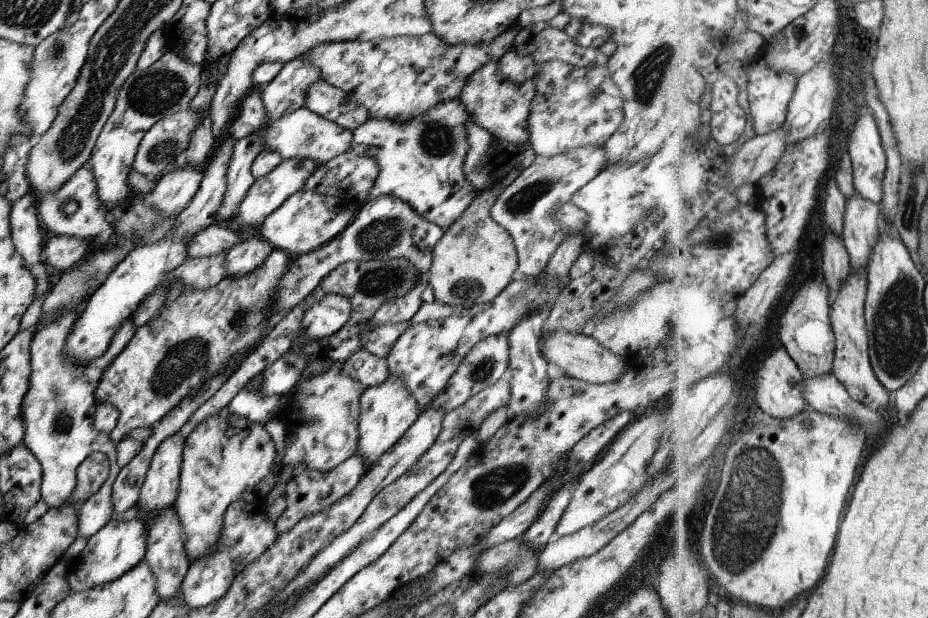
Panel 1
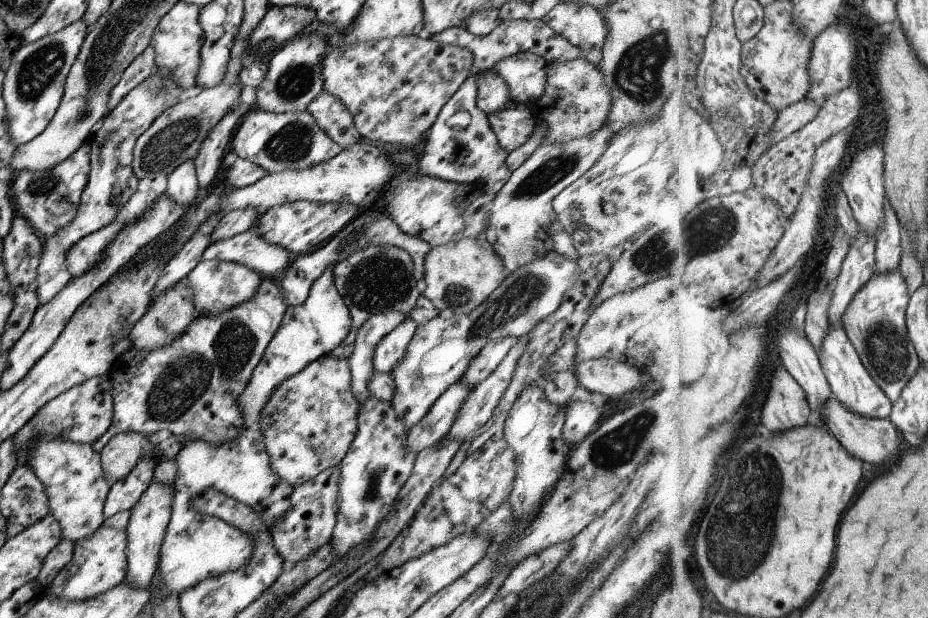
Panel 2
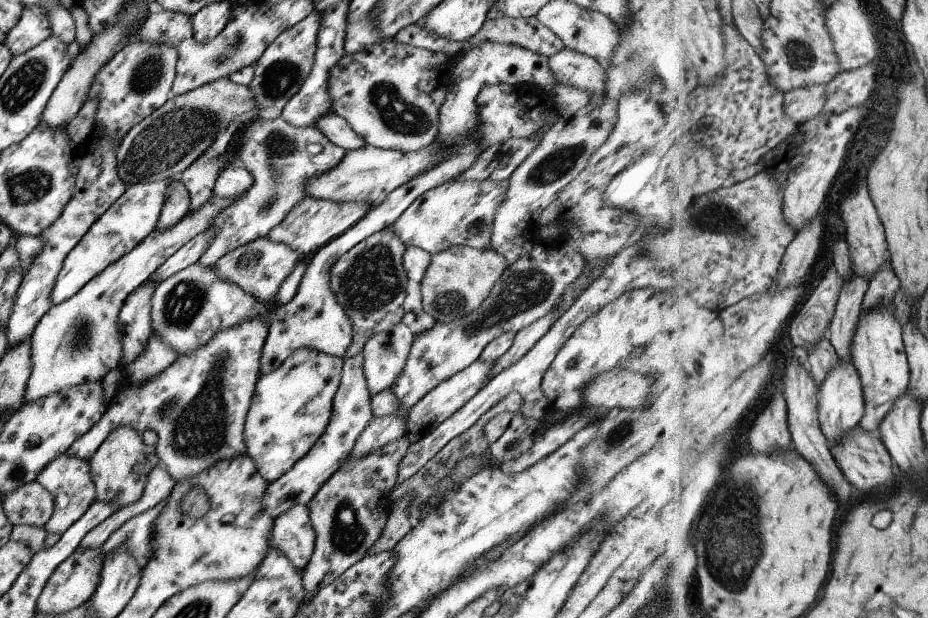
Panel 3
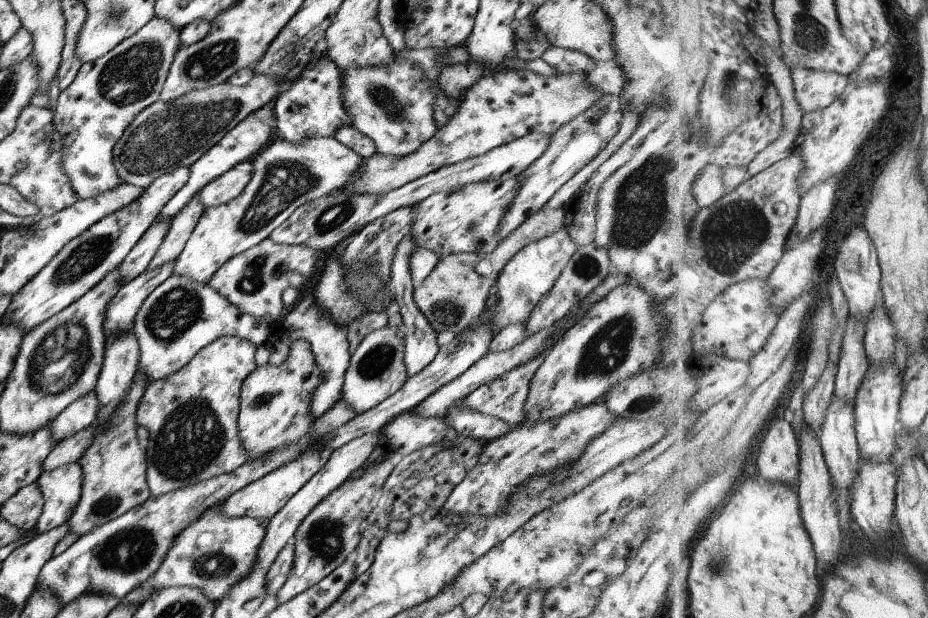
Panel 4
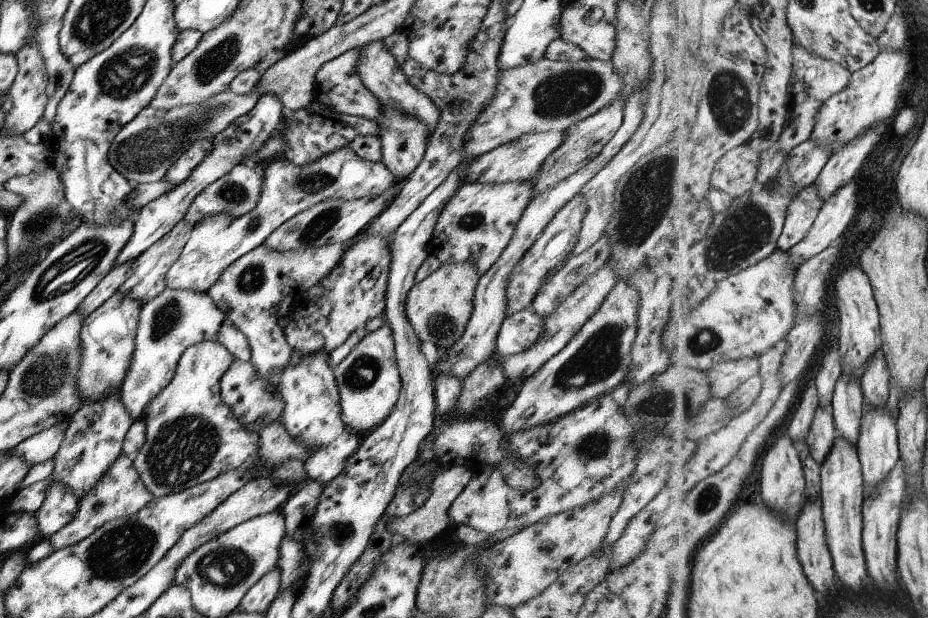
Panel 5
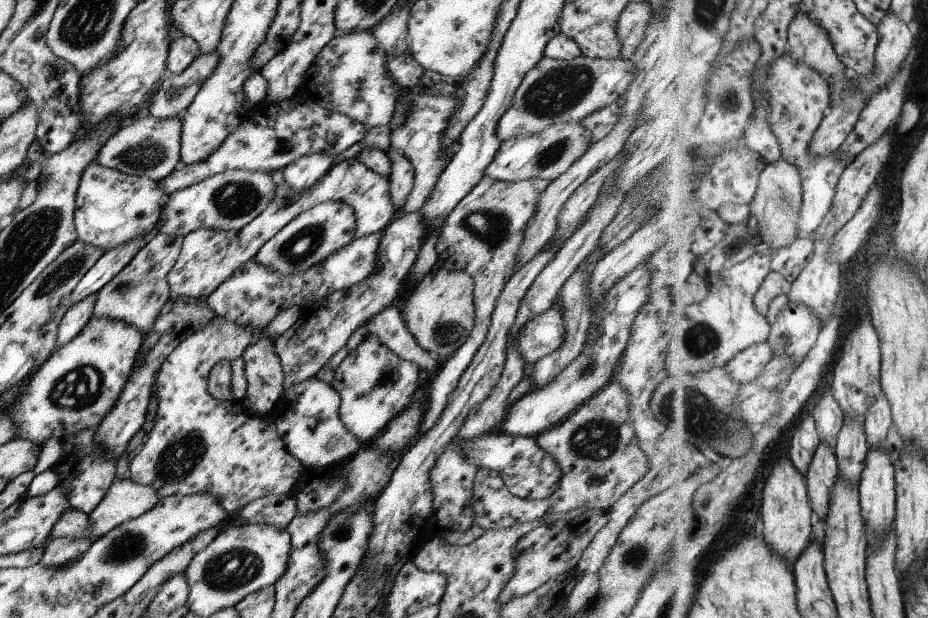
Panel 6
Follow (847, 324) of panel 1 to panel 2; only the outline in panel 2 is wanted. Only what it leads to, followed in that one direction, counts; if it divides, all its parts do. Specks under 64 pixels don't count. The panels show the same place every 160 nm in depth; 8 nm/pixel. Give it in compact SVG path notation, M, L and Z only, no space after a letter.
M843 322L831 326L830 333L821 347L821 356L824 371L830 380L835 397L859 414L882 419L890 418L894 403L864 365L862 356L850 339Z

